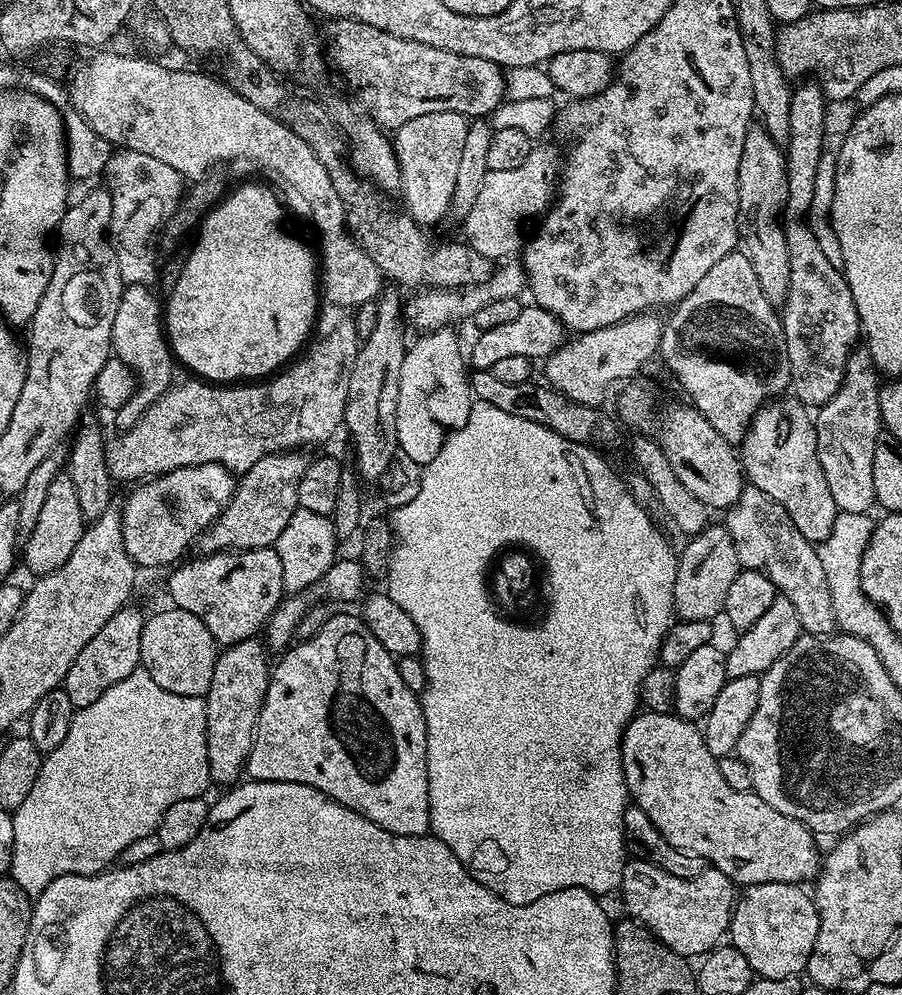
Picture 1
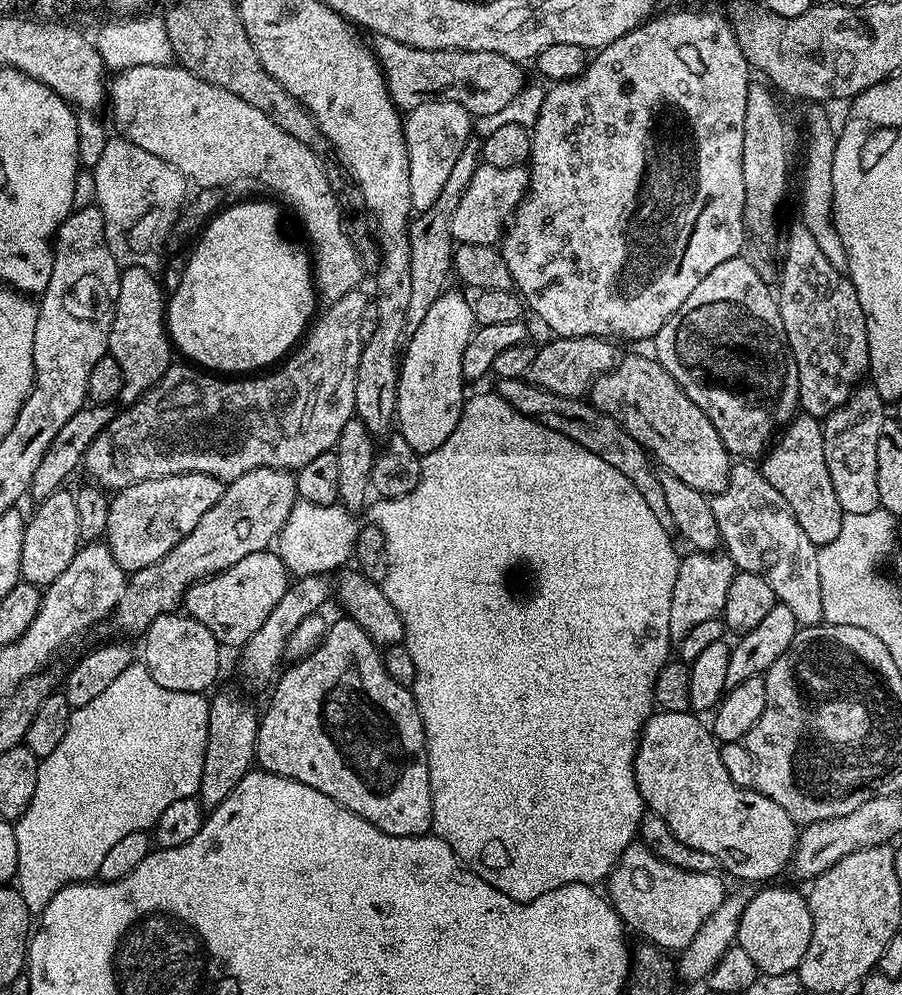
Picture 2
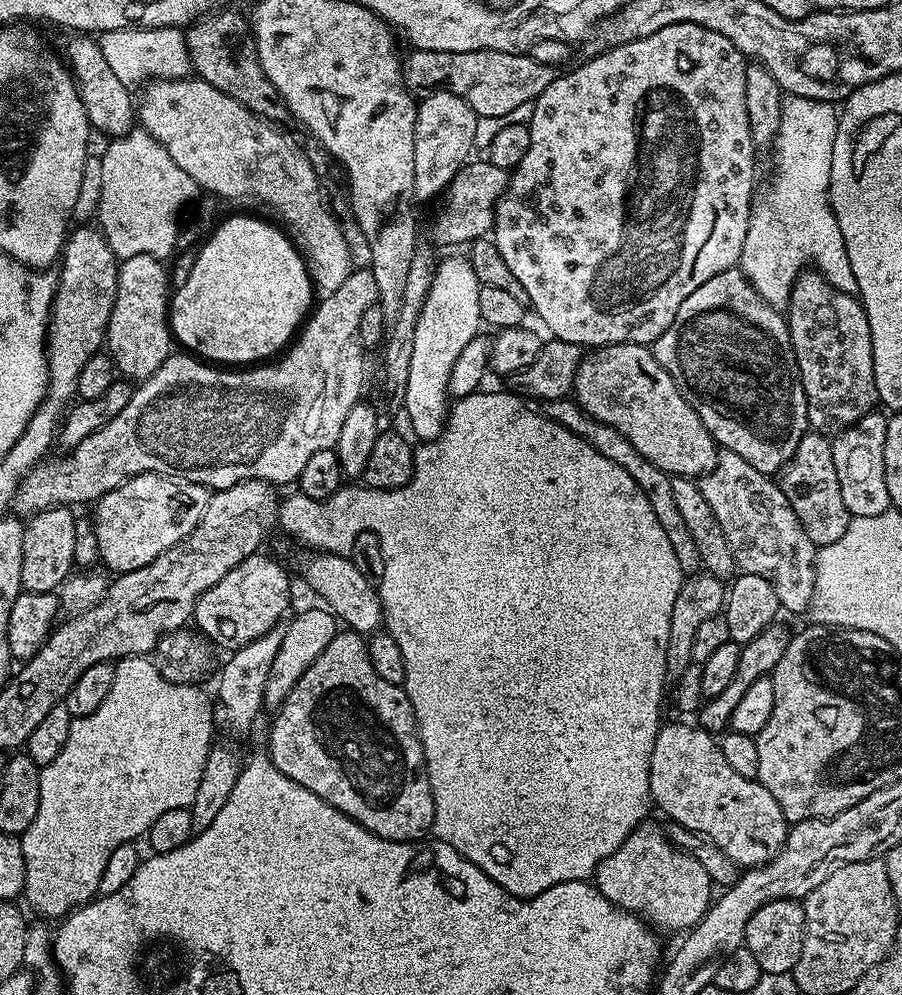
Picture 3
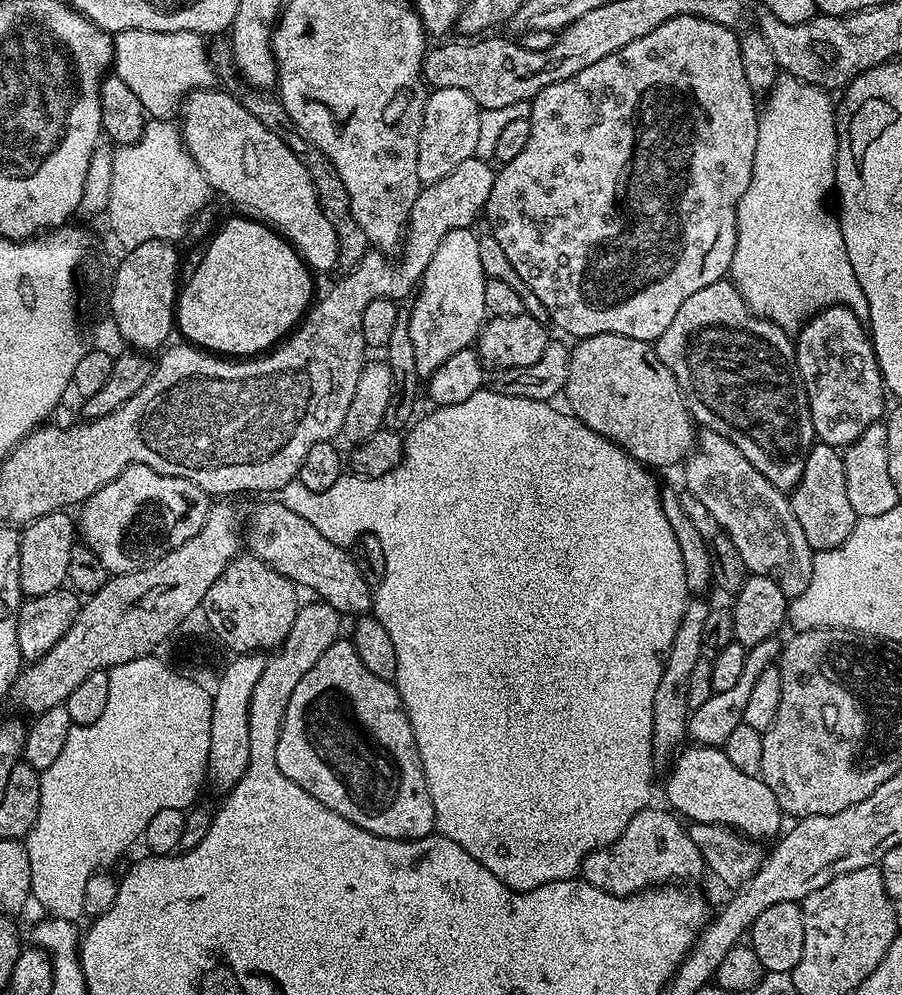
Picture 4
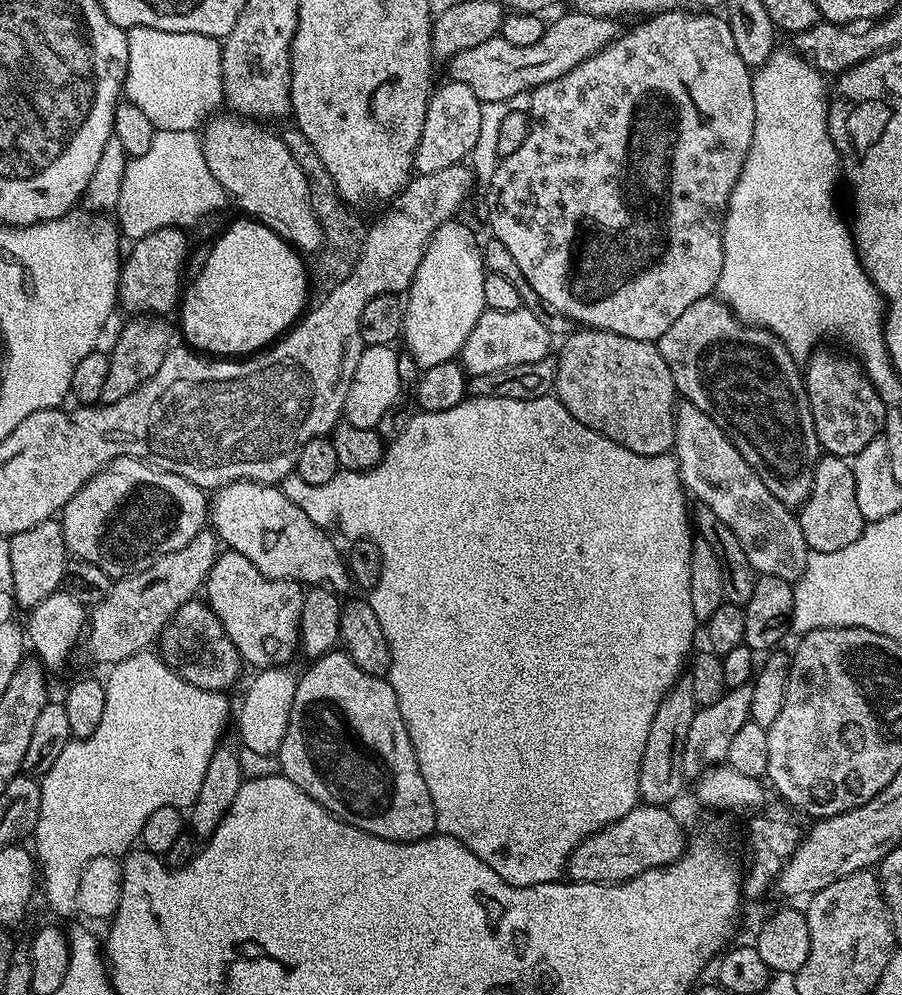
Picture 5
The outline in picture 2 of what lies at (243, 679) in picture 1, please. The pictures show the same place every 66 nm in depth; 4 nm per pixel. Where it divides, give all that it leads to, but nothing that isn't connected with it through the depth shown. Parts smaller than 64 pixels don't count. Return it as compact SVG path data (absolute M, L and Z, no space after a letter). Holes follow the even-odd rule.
M222 692L212 696L208 707L206 753L203 754L202 782L197 792L205 811L212 811L251 771L256 757L259 719L253 708L238 694Z

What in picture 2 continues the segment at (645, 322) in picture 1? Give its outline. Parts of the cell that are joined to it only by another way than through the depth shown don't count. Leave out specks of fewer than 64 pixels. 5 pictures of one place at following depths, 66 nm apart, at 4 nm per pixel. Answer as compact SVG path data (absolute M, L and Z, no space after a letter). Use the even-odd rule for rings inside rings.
M562 336L549 339L549 341L549 344L535 349L526 376L533 384L550 390L554 394L583 397L591 389L592 383L604 372L610 371L618 359L617 345L603 336L587 336L586 338Z

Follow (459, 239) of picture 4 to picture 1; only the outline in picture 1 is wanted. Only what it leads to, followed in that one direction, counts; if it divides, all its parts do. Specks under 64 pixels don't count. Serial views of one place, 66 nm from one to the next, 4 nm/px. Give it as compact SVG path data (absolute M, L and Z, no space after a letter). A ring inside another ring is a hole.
M441 326L433 332L417 335L417 340L407 345L402 362L402 378L398 382L396 442L406 458L414 458L414 462L421 466L438 455L450 433L466 426L466 418L470 418L474 403L466 352L460 349L459 338L450 329Z

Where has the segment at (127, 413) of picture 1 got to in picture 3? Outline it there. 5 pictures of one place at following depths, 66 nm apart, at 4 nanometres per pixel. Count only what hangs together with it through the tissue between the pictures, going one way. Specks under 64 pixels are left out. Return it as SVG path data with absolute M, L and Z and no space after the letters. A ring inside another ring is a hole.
M134 254L134 258L119 261L116 270L116 293L110 310L110 322L106 337L106 352L116 364L121 377L132 382L148 380L174 352L174 337L170 327L170 272L165 261L156 260L150 254Z

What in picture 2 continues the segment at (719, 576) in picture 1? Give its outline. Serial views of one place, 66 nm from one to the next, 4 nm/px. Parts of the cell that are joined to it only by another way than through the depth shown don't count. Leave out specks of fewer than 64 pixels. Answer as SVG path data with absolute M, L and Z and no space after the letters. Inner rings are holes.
M695 550L689 551L689 556L686 555L681 559L678 566L678 578L674 578L674 594L670 594L670 634L673 641L678 642L682 638L686 638L686 634L690 634L690 630L694 630L694 626L698 626L698 622L706 622L707 620L717 619L723 613L726 606L726 594L730 591L730 582L737 574L737 567L733 564L732 559L727 554L721 554L719 551L713 550L711 552L697 552Z

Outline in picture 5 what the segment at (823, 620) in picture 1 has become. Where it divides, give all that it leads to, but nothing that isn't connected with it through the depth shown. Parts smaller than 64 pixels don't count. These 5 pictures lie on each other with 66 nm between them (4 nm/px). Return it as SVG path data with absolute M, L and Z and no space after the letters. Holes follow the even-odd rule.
M681 399L676 405L674 455L680 468L681 485L691 495L693 492L699 503L710 506L710 510L734 530L734 538L742 542L742 550L746 550L752 569L761 576L789 582L799 580L810 549L797 513L770 494L766 482L762 482L750 462L738 454L734 442L714 426L714 418L706 418L698 406L686 399Z

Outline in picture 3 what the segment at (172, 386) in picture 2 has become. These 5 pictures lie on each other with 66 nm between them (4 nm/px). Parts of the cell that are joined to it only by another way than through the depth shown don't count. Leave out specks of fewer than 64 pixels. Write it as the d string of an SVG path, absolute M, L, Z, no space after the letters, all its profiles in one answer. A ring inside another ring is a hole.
M353 270L346 278L346 282L342 282L342 286L338 286L338 290L327 293L323 297L324 301L321 304L319 301L311 309L306 323L299 329L291 347L283 355L273 359L271 362L264 362L259 366L248 366L243 370L233 370L228 366L213 366L211 363L205 362L192 354L180 354L184 356L173 354L168 356L166 362L162 362L160 369L133 391L130 402L126 402L126 407L123 408L122 414L118 414L118 418L113 418L112 421L106 422L106 426L102 426L102 430L90 434L90 438L82 438L82 442L78 442L78 446L74 446L71 450L60 454L64 456L58 457L57 460L45 458L28 471L26 478L20 483L16 491L15 511L21 517L31 518L37 512L44 512L48 508L57 506L77 506L76 504L88 503L88 505L91 505L99 500L101 496L106 495L110 490L114 490L132 476L146 474L147 472L157 472L159 476L170 476L177 480L189 480L195 484L202 484L209 490L229 488L238 482L246 482L247 480L264 480L273 486L281 486L280 484L295 485L299 481L306 462L313 454L318 454L318 450L335 448L338 442L338 434L341 433L342 422L346 420L346 414L350 412L353 406L361 403L362 396L360 396L360 391L364 388L364 356L366 356L366 349L360 345L358 322L362 318L364 311L366 311L366 306L377 303L379 298L378 282L374 280L374 274L370 270Z

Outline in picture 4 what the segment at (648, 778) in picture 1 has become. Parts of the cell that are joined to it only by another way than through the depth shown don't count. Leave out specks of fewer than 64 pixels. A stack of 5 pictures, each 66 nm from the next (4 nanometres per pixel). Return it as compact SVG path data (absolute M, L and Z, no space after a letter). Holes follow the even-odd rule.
M685 747L667 769L668 781L664 784L664 792L668 795L667 807L685 821L722 824L751 836L757 842L767 841L767 836L775 837L781 831L782 813L774 790L770 790L759 776L742 774L742 770L737 770L730 758L726 758L723 747L691 747Z

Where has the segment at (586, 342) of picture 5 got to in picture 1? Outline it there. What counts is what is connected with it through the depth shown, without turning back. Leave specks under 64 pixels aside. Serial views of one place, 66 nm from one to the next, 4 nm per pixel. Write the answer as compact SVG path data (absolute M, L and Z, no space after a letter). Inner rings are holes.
M641 378L625 383L619 389L620 397L616 400L616 408L620 411L619 419L625 425L636 428L637 433L652 434L660 424L660 432L655 433L656 440L662 448L662 454L670 461L674 474L686 485L686 490L698 498L710 510L727 510L738 502L738 498L746 486L746 473L741 465L737 449L706 418L697 408L684 404L672 404L660 412L660 420L656 417L656 392Z

